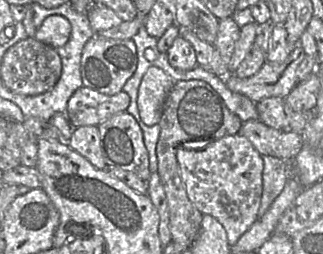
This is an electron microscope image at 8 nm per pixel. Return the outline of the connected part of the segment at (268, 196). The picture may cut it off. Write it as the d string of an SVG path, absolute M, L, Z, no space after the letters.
M263 156L263 190L259 218L269 210L275 199L285 188L292 175L292 169L289 167L290 162L272 156Z

